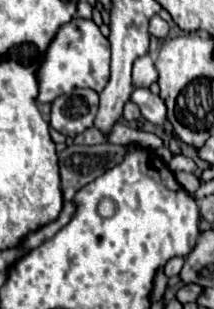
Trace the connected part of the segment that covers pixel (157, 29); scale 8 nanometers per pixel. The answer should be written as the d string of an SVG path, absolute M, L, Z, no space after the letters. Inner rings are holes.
M153 16L149 22L149 32L151 32L151 36L165 40L169 36L169 24L161 16Z

